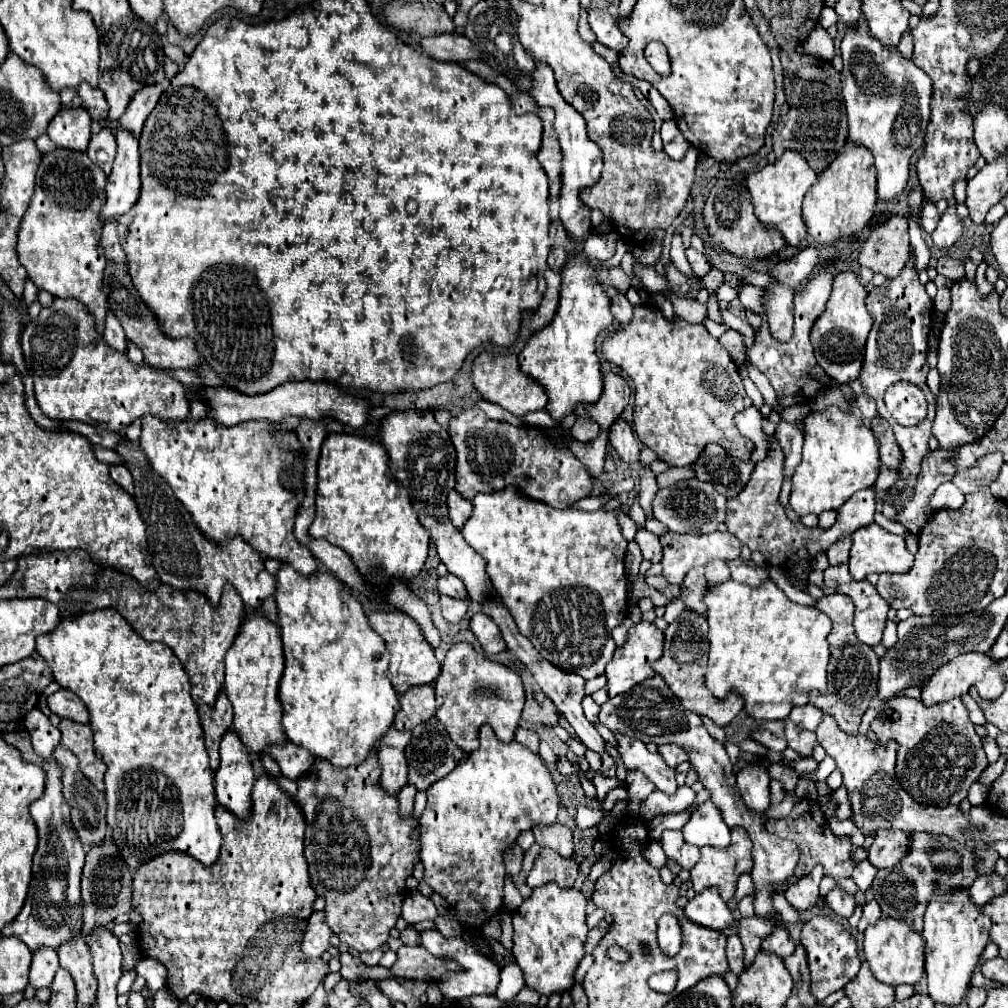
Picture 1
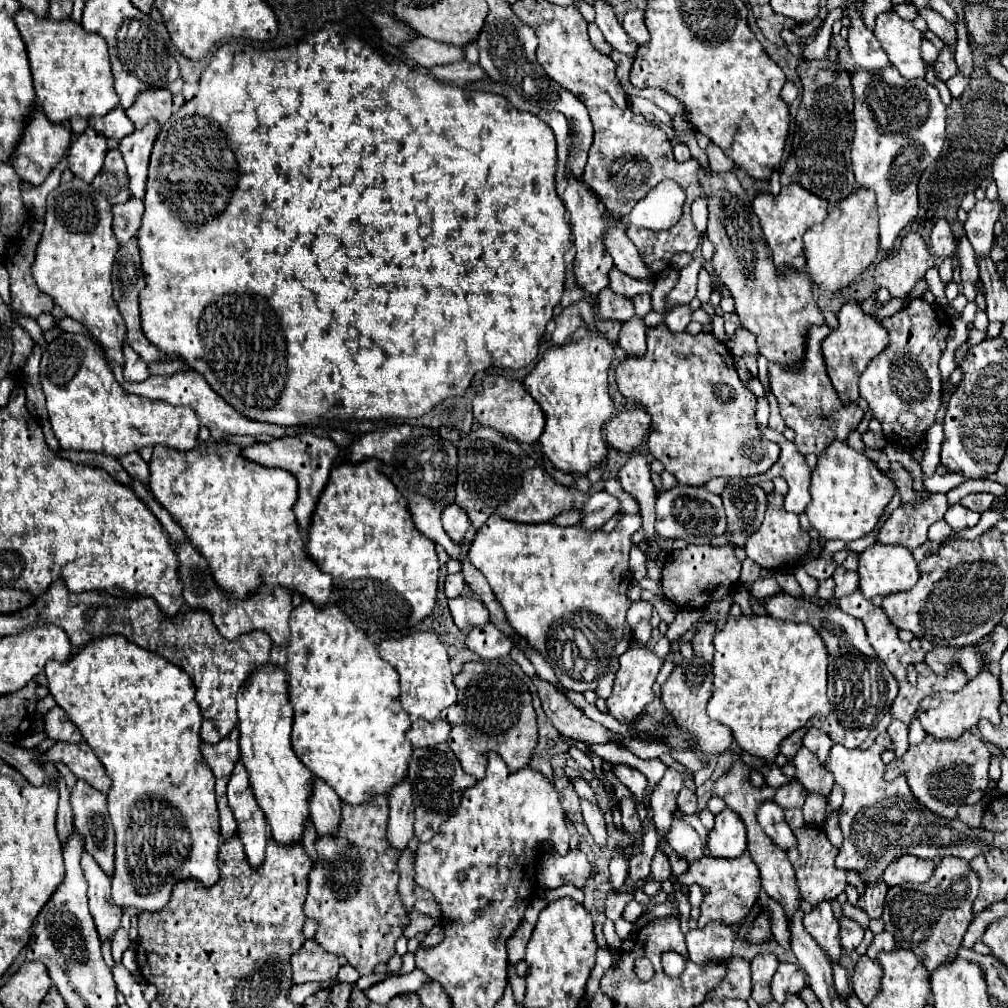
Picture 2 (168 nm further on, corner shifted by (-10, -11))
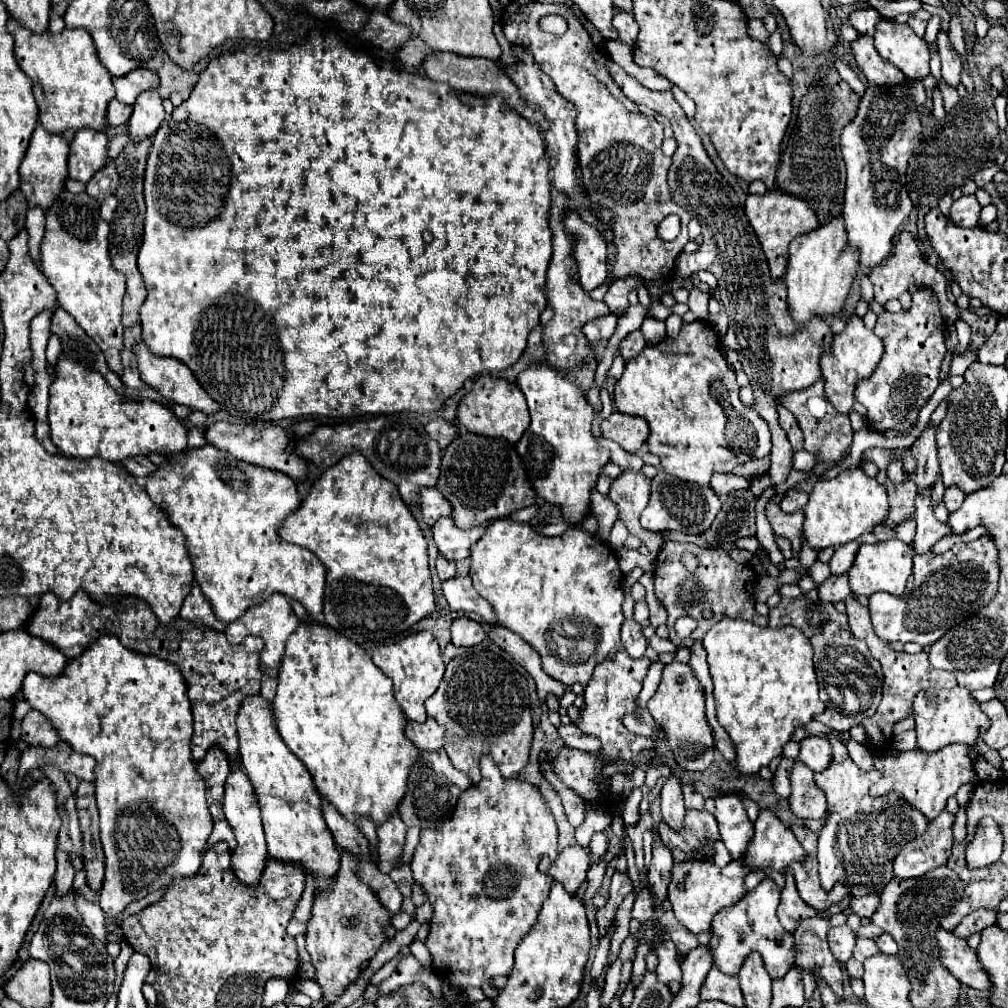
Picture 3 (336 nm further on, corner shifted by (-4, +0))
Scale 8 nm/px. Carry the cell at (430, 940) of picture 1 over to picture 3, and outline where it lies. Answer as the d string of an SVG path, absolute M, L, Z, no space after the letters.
M487 755L481 757L479 767L481 781L461 793L451 819L443 827L421 831L421 841L411 861L413 879L423 885L435 909L425 941L433 957L431 967L441 981L459 991L483 987L483 983L489 983L497 975L507 975L513 969L513 951L529 927L533 927L553 885L553 879L539 873L537 865L543 855L557 855L557 823L539 787L519 777L503 777Z

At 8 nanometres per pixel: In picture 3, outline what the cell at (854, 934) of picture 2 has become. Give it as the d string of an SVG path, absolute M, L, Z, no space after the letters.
M845 923L841 927L831 927L829 929L829 947L833 951L833 955L837 957L837 961L841 965L845 965L853 953L853 947L855 947L855 933L853 929Z

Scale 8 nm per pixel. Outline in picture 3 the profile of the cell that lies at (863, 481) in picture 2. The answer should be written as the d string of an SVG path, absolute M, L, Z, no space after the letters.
M853 465L835 479L817 481L809 495L809 503L803 507L803 513L803 531L813 549L821 551L825 547L839 547L861 537L863 533L871 533L877 523L887 519L887 489L875 477L867 477L859 465Z

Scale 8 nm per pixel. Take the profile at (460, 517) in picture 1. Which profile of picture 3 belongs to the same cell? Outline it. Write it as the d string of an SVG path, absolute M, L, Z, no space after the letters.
M429 487L429 491L421 491L421 511L423 511L423 521L433 527L433 523L439 517L451 517L453 507L451 503L437 491L437 487Z

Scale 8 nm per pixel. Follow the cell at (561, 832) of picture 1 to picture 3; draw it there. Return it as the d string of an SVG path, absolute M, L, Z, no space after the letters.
M573 845L565 847L557 859L549 865L547 875L551 875L555 881L559 881L569 893L575 893L587 875L589 869L589 859L591 859L591 849Z

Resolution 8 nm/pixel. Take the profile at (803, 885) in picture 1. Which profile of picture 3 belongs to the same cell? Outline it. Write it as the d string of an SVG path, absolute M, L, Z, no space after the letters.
M823 915L803 919L793 931L795 947L797 947L797 965L807 969L809 973L821 975L837 995L843 995L841 987L841 965L833 957L827 945L827 931L831 929L829 919Z

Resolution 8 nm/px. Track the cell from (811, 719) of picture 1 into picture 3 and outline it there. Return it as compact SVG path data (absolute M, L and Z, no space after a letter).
M811 735L805 737L799 749L799 759L811 769L811 771L823 771L831 763L831 747L825 735Z

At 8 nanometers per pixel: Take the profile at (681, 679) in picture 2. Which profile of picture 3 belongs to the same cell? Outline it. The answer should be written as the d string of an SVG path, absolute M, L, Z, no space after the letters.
M671 661L663 669L661 683L647 703L653 719L665 729L673 759L687 771L703 771L713 761L713 731L705 717L705 691L687 663Z

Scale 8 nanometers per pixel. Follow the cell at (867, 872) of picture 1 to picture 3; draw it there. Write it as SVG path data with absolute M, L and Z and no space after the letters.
M869 893L869 895L863 895L863 897L855 897L851 901L851 909L859 917L871 917L873 911L877 909L877 899L879 899L877 893Z

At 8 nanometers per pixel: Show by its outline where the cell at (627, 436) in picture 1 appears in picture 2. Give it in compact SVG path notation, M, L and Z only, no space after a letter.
M643 452L631 454L627 464L619 470L619 482L639 502L639 514L643 518L643 532L647 538L655 538L655 498L657 490L649 474L649 458Z

